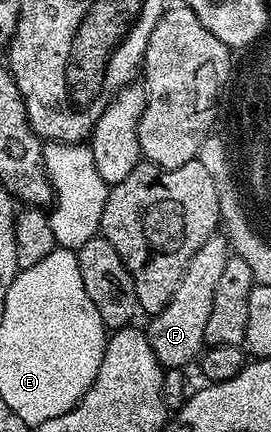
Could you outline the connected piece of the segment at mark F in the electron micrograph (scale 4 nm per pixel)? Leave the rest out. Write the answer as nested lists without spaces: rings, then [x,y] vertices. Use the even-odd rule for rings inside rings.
[[[210,236],[201,246],[201,250],[197,250],[197,254],[189,258],[189,266],[185,266],[185,274],[169,306],[150,317],[151,325],[146,325],[145,328],[147,340],[153,346],[153,354],[157,354],[164,369],[186,369],[187,363],[191,359],[194,361],[204,351],[205,322],[209,322],[209,314],[213,311],[213,294],[217,290],[217,281],[221,278],[221,273],[225,271],[228,255],[227,236]]]

